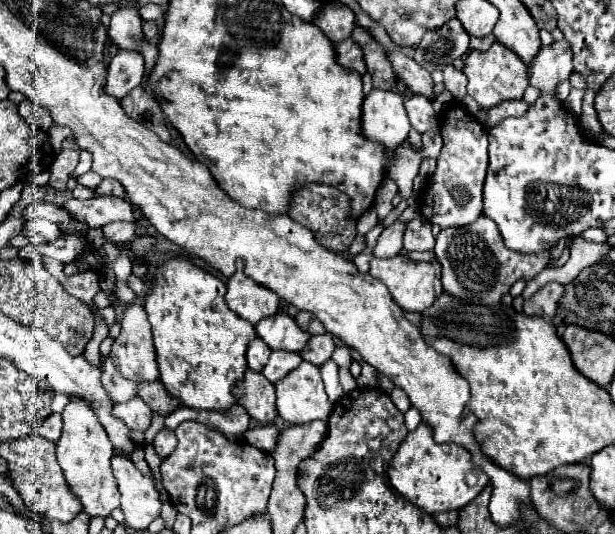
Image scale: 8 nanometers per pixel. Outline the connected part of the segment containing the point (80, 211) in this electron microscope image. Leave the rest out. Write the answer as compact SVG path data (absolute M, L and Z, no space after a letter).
M94 196L90 200L70 198L64 204L80 222L86 222L90 228L102 228L116 220L134 220L134 206L126 198Z

